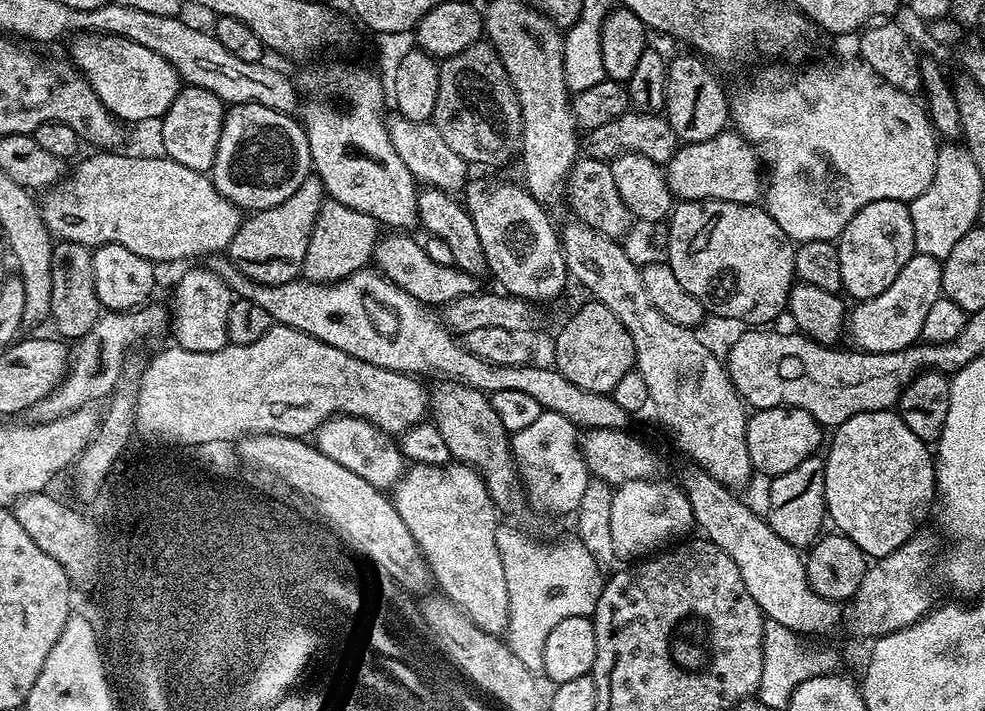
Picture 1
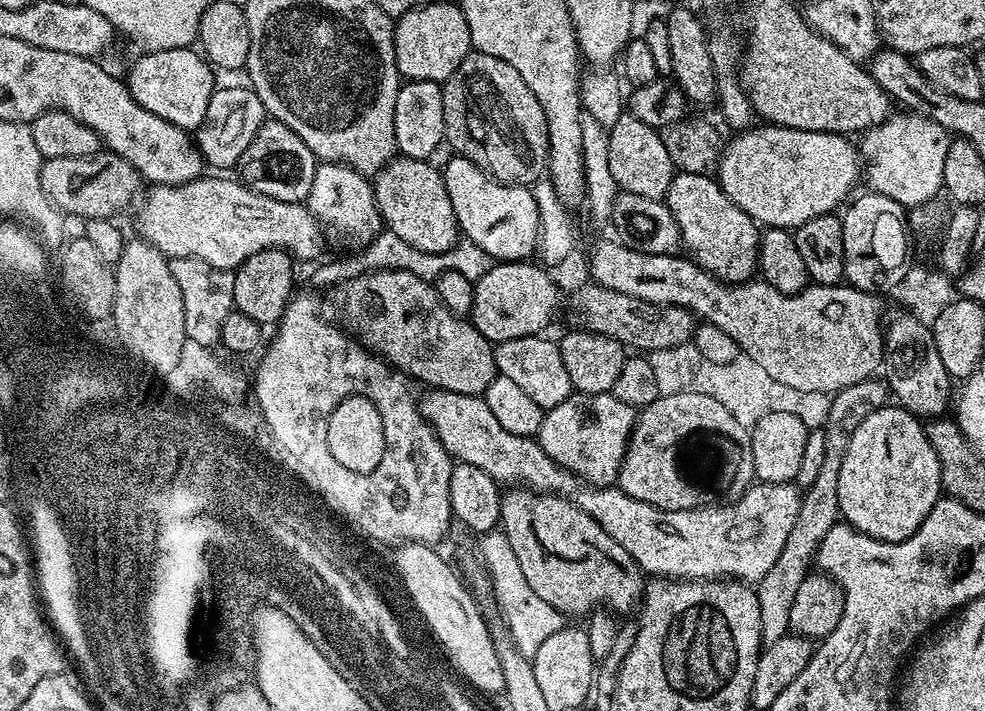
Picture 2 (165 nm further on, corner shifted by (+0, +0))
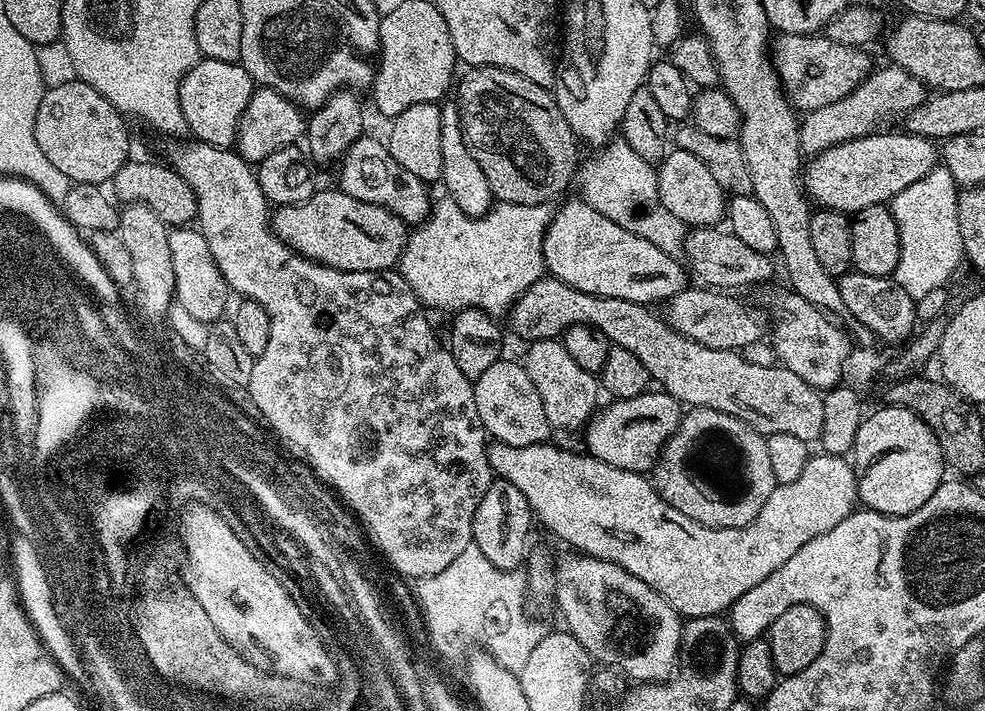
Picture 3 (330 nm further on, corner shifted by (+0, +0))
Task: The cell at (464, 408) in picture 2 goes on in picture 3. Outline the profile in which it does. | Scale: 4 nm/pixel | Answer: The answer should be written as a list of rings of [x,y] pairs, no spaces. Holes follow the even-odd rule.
[[[492,442],[488,446],[488,461],[499,479],[509,480],[522,490],[535,519],[539,523],[541,520],[558,539],[565,540],[574,547],[571,549],[583,555],[614,562],[634,574],[634,578],[642,578],[646,586],[662,594],[662,598],[666,598],[666,602],[670,602],[670,606],[674,606],[674,610],[684,618],[727,613],[732,603],[746,594],[746,590],[754,590],[758,582],[770,578],[770,574],[774,574],[774,570],[788,559],[794,558],[794,554],[798,554],[810,538],[818,538],[818,534],[834,530],[842,518],[858,508],[857,469],[845,457],[819,454],[808,459],[802,478],[777,484],[754,522],[741,528],[711,528],[674,510],[670,502],[660,497],[656,485],[647,475],[618,470],[618,466],[610,466],[583,451],[567,452],[552,443],[506,446]]]

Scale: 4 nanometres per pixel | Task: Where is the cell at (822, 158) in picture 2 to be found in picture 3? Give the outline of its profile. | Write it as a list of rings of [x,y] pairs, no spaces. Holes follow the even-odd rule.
[[[877,130],[870,136],[835,144],[834,147],[811,157],[802,172],[802,183],[807,195],[815,203],[817,200],[820,203],[817,205],[823,206],[829,212],[855,214],[875,204],[887,205],[895,196],[902,194],[902,190],[906,190],[906,186],[918,182],[918,178],[926,178],[926,174],[930,174],[936,169],[938,166],[937,141],[927,140],[925,136],[916,136],[907,130],[884,131],[888,130]]]

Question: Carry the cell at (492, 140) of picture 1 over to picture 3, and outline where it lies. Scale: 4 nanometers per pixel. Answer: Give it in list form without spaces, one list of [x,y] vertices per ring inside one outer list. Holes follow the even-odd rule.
[[[472,66],[465,72],[455,85],[454,103],[460,112],[466,150],[482,166],[493,197],[506,204],[552,202],[559,192],[567,190],[578,172],[578,137],[562,118],[555,95],[508,68]]]

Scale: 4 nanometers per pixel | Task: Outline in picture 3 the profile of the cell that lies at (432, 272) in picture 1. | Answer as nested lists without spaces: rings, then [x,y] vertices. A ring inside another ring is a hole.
[[[548,274],[544,279],[534,282],[534,286],[530,286],[521,294],[519,301],[510,309],[510,317],[512,316],[513,330],[524,339],[524,342],[554,340],[567,328],[588,324],[603,334],[608,339],[609,345],[630,350],[642,362],[642,366],[646,366],[649,377],[655,383],[657,380],[660,383],[657,385],[680,401],[681,405],[722,410],[722,414],[730,414],[746,422],[765,437],[774,434],[794,434],[794,438],[802,438],[809,442],[819,441],[822,434],[824,397],[817,388],[810,386],[810,382],[798,378],[794,370],[783,366],[758,366],[757,363],[748,362],[739,351],[710,349],[709,346],[700,345],[673,330],[666,319],[659,315],[656,317],[652,312],[655,311],[649,305],[626,302],[626,298],[591,296],[582,290],[574,290],[570,285]]]

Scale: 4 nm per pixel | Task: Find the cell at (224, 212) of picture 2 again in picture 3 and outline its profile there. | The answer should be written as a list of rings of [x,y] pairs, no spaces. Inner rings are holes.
[[[317,190],[301,204],[285,204],[271,213],[272,231],[300,255],[347,272],[382,272],[399,265],[410,235],[409,225],[382,206],[350,198],[339,190]]]

